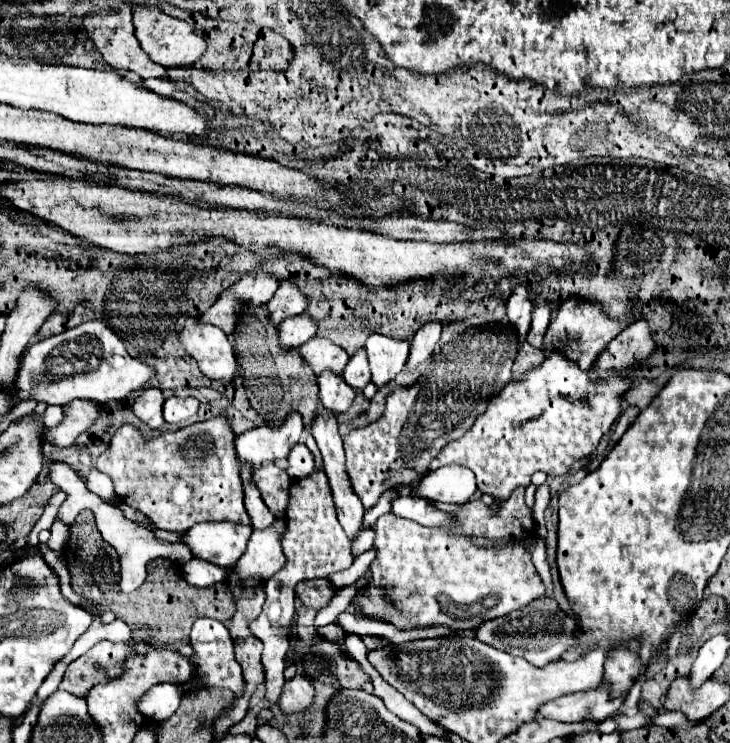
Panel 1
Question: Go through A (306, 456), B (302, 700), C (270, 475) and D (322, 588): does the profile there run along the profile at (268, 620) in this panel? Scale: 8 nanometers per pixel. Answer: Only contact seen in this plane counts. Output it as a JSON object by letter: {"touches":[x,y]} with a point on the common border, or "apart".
{"A":{"touches":[304,476]},"B":{"touches":[282,692]},"C":{"touches":[289,499]},"D":{"touches":[307,579]}}

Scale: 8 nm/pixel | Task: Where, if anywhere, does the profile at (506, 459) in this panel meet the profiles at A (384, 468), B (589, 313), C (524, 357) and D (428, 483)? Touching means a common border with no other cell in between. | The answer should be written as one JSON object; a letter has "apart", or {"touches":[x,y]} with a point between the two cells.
{"A":{"touches":[463,434]},"B":{"touches":[569,359]},"C":{"touches":[530,369]},"D":{"touches":[461,465]}}

